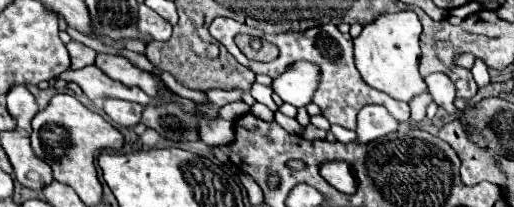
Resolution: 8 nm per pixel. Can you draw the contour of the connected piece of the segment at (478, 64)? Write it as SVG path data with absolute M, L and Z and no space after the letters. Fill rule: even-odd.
M475 58L475 64L473 64L471 72L473 72L473 78L475 78L475 82L477 82L479 86L485 86L485 84L489 84L489 82L491 82L491 80L489 80L487 64L483 64L483 60Z

